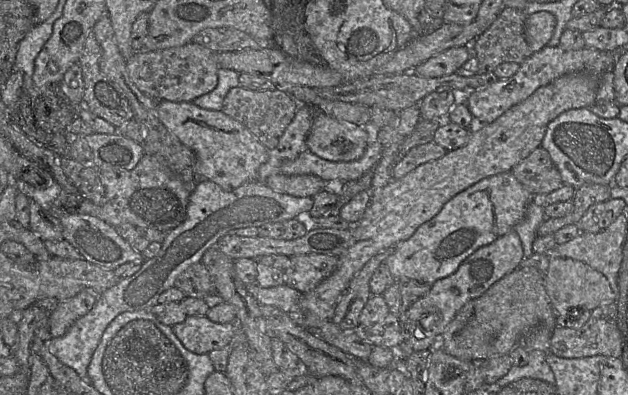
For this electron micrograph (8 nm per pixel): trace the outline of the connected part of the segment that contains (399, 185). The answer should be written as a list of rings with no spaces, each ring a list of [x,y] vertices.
[[[572,73],[557,78],[540,87],[524,101],[514,105],[495,121],[477,124],[471,131],[468,142],[438,160],[422,164],[400,179],[391,179],[383,188],[371,195],[371,200],[361,220],[352,225],[350,246],[338,257],[337,269],[313,290],[303,294],[301,300],[300,324],[306,329],[316,329],[317,323],[331,321],[343,292],[357,272],[376,254],[393,248],[398,242],[410,238],[419,226],[436,216],[443,206],[455,195],[480,180],[499,173],[509,172],[541,145],[548,124],[561,113],[570,109],[589,108],[596,103],[599,80],[588,73]]]

